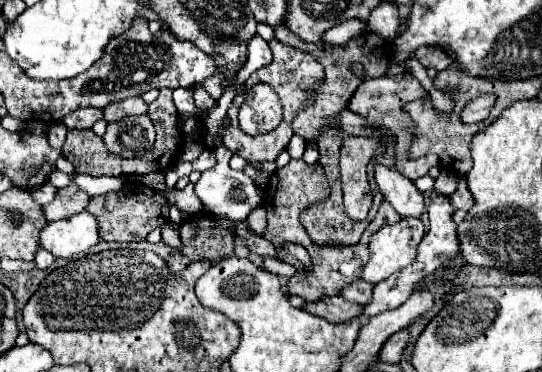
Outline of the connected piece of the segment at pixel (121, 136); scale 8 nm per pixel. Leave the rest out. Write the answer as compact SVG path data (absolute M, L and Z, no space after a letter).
M148 115L124 117L122 121L108 123L104 145L110 153L120 157L140 157L154 145L154 125Z

